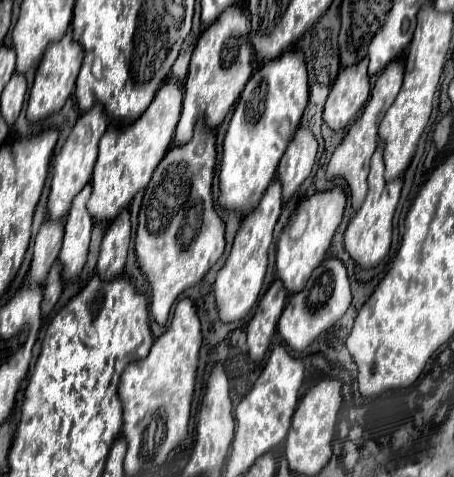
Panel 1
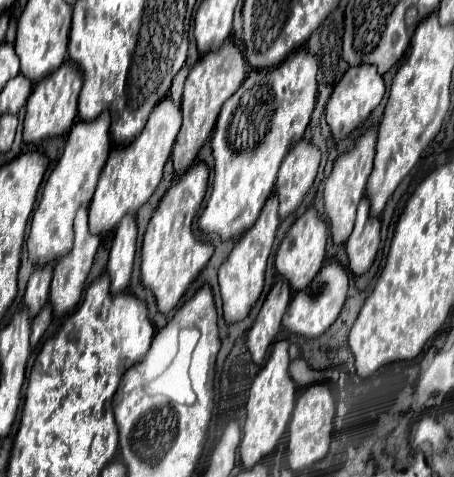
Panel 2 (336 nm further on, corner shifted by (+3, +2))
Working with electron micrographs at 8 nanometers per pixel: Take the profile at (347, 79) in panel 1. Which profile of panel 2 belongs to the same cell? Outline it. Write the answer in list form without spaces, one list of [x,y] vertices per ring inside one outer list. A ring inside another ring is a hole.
[[[362,64],[362,66],[354,66],[348,68],[342,76],[342,80],[336,84],[328,104],[326,104],[326,122],[332,130],[334,138],[346,138],[358,124],[362,124],[370,112],[380,104],[382,96],[384,96],[386,88],[384,88],[384,80],[382,76],[376,72],[374,66]]]

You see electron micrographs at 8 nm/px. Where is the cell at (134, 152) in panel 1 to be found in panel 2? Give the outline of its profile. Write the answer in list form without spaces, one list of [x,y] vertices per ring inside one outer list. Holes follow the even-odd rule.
[[[168,96],[166,100],[158,102],[158,108],[154,108],[154,112],[150,114],[150,120],[146,122],[146,128],[140,132],[138,138],[134,138],[130,144],[112,148],[106,160],[106,166],[100,174],[94,198],[88,206],[90,232],[102,234],[102,232],[114,230],[118,220],[122,220],[122,216],[126,214],[134,216],[138,208],[154,194],[156,186],[162,180],[162,168],[172,152],[176,134],[180,130],[180,120],[182,120],[180,106],[176,106]]]

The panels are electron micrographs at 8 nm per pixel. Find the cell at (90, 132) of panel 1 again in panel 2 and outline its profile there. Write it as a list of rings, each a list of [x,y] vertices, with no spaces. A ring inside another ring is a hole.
[[[102,112],[98,120],[90,122],[76,122],[68,134],[66,148],[62,158],[58,160],[56,168],[48,176],[40,204],[32,216],[32,226],[28,234],[28,254],[36,264],[56,262],[64,256],[64,252],[70,252],[72,248],[72,222],[74,214],[80,206],[88,206],[92,200],[92,194],[96,190],[96,182],[100,176],[100,170],[104,168],[104,162],[110,152],[110,114]]]

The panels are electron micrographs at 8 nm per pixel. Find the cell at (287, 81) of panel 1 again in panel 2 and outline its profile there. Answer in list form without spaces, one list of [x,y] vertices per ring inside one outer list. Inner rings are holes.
[[[298,50],[298,52],[292,52],[276,68],[264,68],[264,70],[250,72],[248,78],[242,82],[242,86],[236,90],[236,94],[224,102],[216,128],[214,128],[214,134],[212,134],[212,154],[214,154],[214,162],[216,162],[214,164],[214,186],[212,186],[208,204],[198,220],[198,226],[204,232],[214,232],[222,240],[230,240],[254,226],[264,202],[268,200],[268,196],[274,188],[276,172],[280,168],[282,158],[286,156],[290,146],[302,138],[302,134],[310,122],[316,94],[318,94],[316,74],[318,74],[316,58],[306,50]]]

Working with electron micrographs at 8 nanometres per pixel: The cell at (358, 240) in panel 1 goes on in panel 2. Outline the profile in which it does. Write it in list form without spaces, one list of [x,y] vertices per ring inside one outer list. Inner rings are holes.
[[[364,200],[358,208],[356,228],[346,242],[346,254],[350,260],[350,270],[362,276],[370,270],[380,246],[380,220],[370,216],[370,204]]]

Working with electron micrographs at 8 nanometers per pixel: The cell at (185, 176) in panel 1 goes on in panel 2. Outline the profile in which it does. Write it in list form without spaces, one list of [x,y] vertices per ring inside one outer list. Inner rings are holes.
[[[202,162],[190,166],[182,176],[178,176],[172,182],[172,186],[166,190],[166,194],[162,196],[158,208],[154,210],[148,222],[140,254],[142,284],[152,290],[158,302],[158,310],[162,314],[172,312],[178,306],[190,282],[202,272],[202,268],[212,258],[214,246],[196,240],[192,234],[192,222],[206,196],[206,186],[208,186],[208,166]]]

